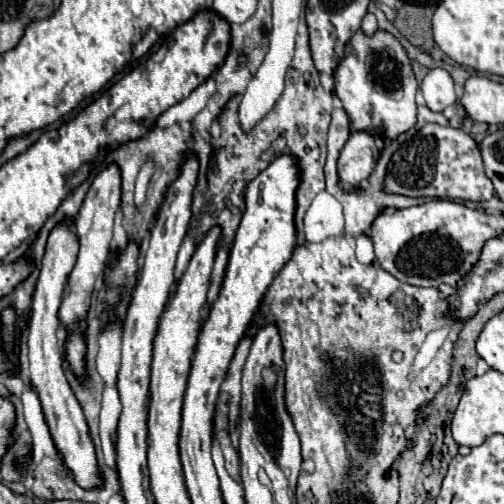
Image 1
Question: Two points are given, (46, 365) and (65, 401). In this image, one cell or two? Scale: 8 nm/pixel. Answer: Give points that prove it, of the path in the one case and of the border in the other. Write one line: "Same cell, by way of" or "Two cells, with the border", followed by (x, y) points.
Same cell, by way of (54, 384)

